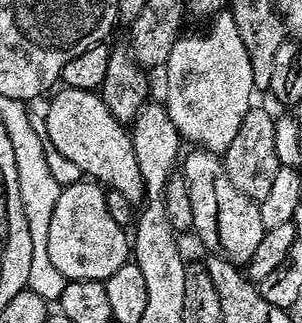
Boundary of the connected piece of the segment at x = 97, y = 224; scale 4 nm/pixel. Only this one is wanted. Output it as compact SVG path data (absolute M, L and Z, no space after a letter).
M82 179L73 185L64 186L59 195L59 203L55 203L55 215L51 215L51 231L47 231L47 252L51 254L51 264L58 271L63 271L66 281L104 282L130 260L130 238L126 230L111 219L105 196L106 190L98 182Z

